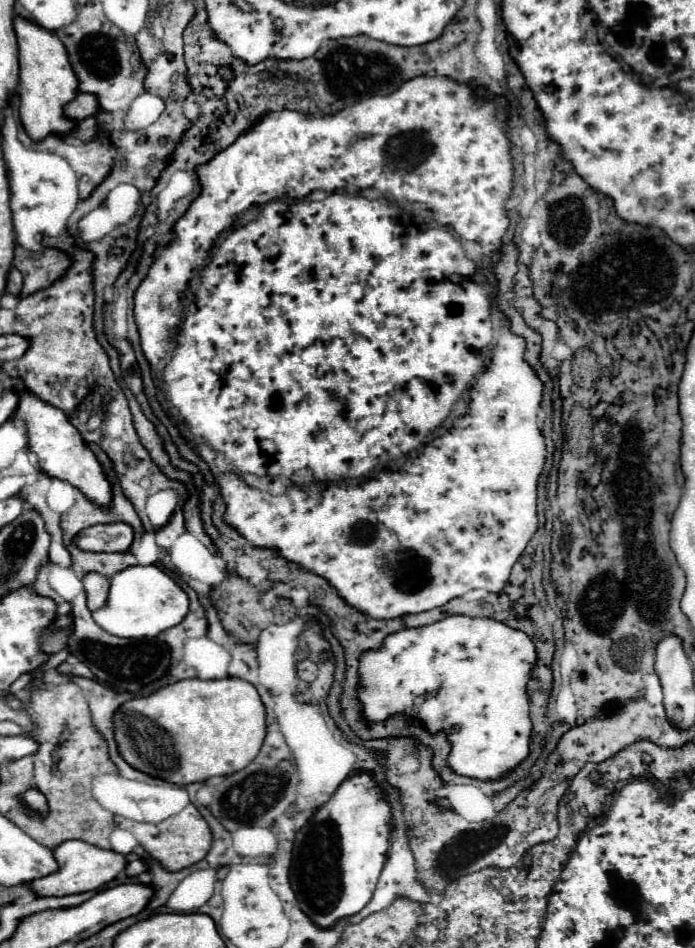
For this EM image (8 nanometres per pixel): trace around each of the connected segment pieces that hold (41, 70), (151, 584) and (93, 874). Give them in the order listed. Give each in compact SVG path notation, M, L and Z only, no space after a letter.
M15 18L15 34L19 42L19 116L25 132L33 142L41 142L43 138L51 134L69 134L77 128L79 122L67 122L63 118L63 106L79 94L79 78L75 78L75 72L71 70L71 62L67 56L67 50L63 42L49 30L25 20Z
M155 564L129 566L111 578L107 604L93 612L93 620L109 634L121 638L153 638L183 622L189 610L189 596Z
M67 840L61 846L57 846L53 850L53 854L59 862L59 870L55 874L33 880L29 884L39 896L67 896L67 894L81 894L81 892L89 892L89 890L99 890L101 886L115 880L127 866L127 858L123 854L97 848L97 846L81 842L81 840Z

